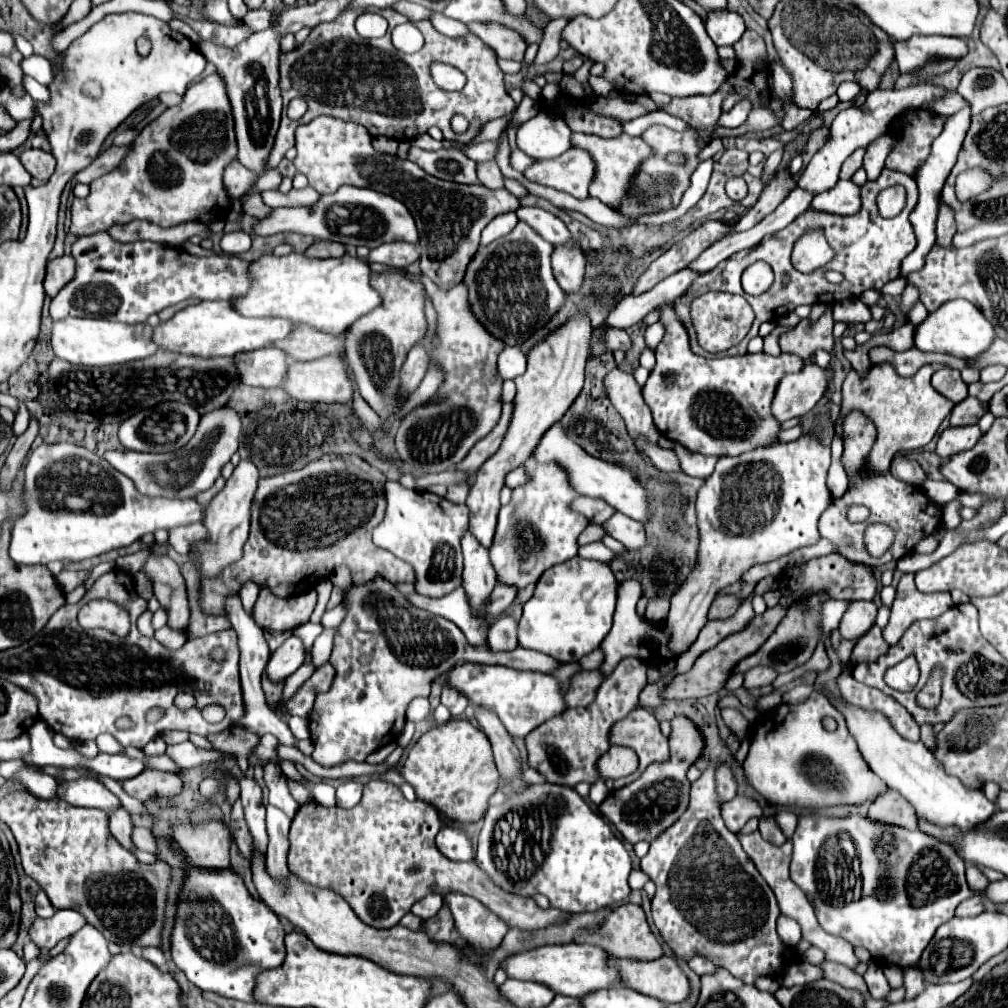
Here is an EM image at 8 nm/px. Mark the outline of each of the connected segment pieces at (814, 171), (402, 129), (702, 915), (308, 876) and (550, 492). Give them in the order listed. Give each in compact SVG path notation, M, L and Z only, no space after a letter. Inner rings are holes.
M913 85L913 87L905 87L905 89L891 89L891 91L873 91L867 95L867 101L861 109L855 109L855 107L849 107L849 109L843 109L833 125L831 125L831 133L829 133L829 139L825 141L825 145L813 155L811 163L805 167L801 179L799 179L799 187L801 189L807 189L811 193L821 193L821 191L827 191L831 189L837 179L839 179L839 171L841 171L841 165L843 161L859 147L867 147L875 137L879 137L881 133L889 131L889 123L895 115L899 115L903 109L907 107L919 107L935 97L941 97L945 93L945 89L941 87L935 87L935 85Z
M349 9L335 21L317 25L301 47L281 55L279 87L283 95L283 111L293 97L303 97L309 109L299 123L329 115L365 125L367 129L373 129L375 135L387 135L397 141L409 141L437 125L445 139L461 143L471 143L489 121L515 111L517 105L503 87L503 71L495 63L495 51L479 37L469 35L465 39L451 39L441 35L431 21L417 21L415 25L423 33L425 45L415 55L405 55L391 45L391 31L395 25L407 23L407 17L395 9L381 9L377 13L389 21L387 35L381 39L359 37L355 31L355 19L361 15L361 9ZM437 61L455 65L467 77L463 91L443 91L433 83L429 67ZM455 113L465 115L471 123L465 135L455 135L451 131L449 121Z
M715 765L707 767L691 785L691 803L683 817L659 835L649 853L641 859L641 869L655 881L657 893L651 901L653 923L661 931L669 947L683 959L705 955L717 967L725 967L737 979L755 983L759 977L779 977L795 961L795 949L785 945L775 931L775 921L781 915L777 899L763 881L735 833L723 825L721 803L715 785Z
M375 779L365 785L363 799L353 809L341 809L341 807L329 809L317 803L307 803L297 811L291 823L291 831L289 831L289 841L291 841L291 849L287 856L289 871L303 883L309 883L321 889L331 889L337 895L341 895L351 905L355 915L363 923L375 929L395 927L399 919L411 911L413 903L423 899L427 893L445 895L449 891L459 891L463 895L475 897L489 911L501 917L509 927L515 927L521 931L547 929L551 925L561 925L571 917L571 913L565 913L561 909L555 909L555 907L539 909L535 901L505 893L503 889L495 887L493 881L473 861L453 863L447 857L443 857L439 849L435 847L435 835L439 829L441 829L441 819L433 805L425 801L407 801L399 787L395 787L393 783Z
M529 457L523 463L527 473L527 481L513 489L511 503L501 507L497 531L493 537L493 545L489 549L491 563L497 571L497 583L515 585L517 591L523 591L527 585L537 583L543 571L549 567L563 563L577 555L577 537L589 525L581 513L571 509L571 501L581 497L571 489L567 481L567 471L555 461L539 463Z

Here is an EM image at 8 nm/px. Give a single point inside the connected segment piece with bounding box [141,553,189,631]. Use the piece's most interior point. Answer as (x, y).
(168, 586)

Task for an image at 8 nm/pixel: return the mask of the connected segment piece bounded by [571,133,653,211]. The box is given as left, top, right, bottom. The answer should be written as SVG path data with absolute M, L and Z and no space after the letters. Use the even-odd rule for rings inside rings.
M573 133L571 141L573 141L573 147L587 149L597 163L595 181L589 187L589 197L597 197L601 203L605 203L607 207L617 211L623 197L627 197L631 193L629 187L631 187L631 181L633 181L635 173L639 171L641 163L647 157L651 157L653 149L641 137L631 137L631 135L625 135L625 133L623 133L623 137L615 137L615 139L603 139L603 137L597 137L597 135Z

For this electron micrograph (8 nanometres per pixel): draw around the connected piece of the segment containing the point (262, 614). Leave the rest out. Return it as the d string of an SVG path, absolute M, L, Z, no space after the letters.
M261 589L259 599L253 607L253 619L265 629L289 631L309 621L315 603L317 603L315 589L287 599L279 599L271 595L267 589Z

